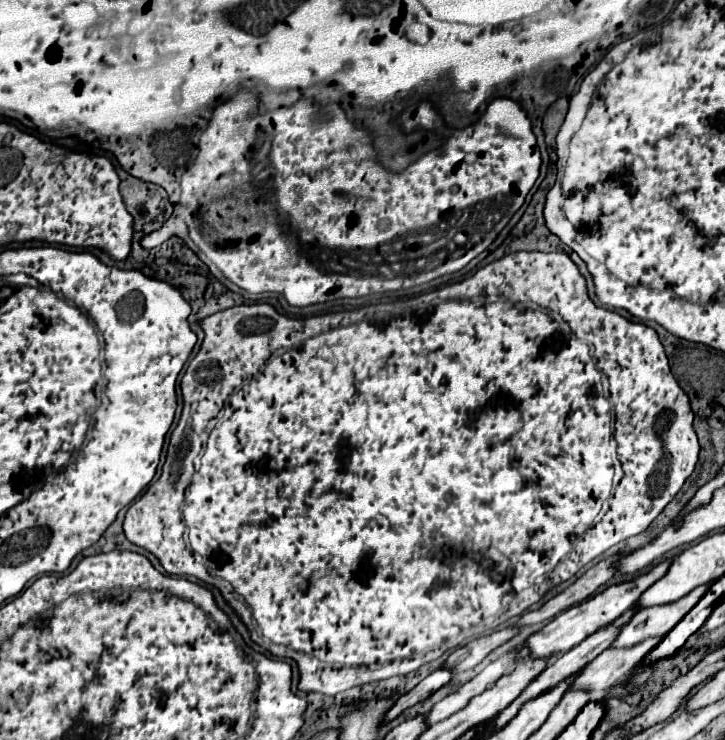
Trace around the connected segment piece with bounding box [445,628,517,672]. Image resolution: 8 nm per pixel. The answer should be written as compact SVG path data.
M503 628L493 632L491 636L483 636L477 640L471 640L469 644L457 648L455 652L449 654L449 658L445 660L445 664L451 664L451 668L455 668L455 672L465 672L475 668L491 650L495 650L497 646L501 646L503 642L507 642L509 638L513 638L517 634L517 628Z

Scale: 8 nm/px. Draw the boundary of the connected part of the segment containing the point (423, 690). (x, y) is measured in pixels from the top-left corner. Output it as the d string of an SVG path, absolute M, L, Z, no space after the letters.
M445 668L435 670L433 674L429 674L429 676L427 676L425 680L421 680L413 690L409 690L407 694L403 694L403 696L393 704L393 708L385 714L383 724L387 724L387 722L395 720L403 710L407 710L407 708L415 706L417 702L425 700L427 696L431 696L431 694L433 694L435 690L439 690L445 682L449 682L449 680L451 680L451 676L453 676L453 672L451 672L451 670L445 670Z

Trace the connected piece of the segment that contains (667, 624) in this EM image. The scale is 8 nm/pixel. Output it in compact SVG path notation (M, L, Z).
M701 586L673 604L635 612L635 616L619 630L619 636L613 640L609 648L633 648L649 636L665 636L667 632L671 632L671 628L675 628L675 624L683 620L683 616L701 600L701 596L707 590L709 586Z

